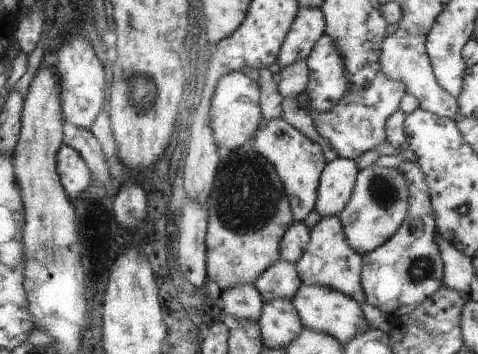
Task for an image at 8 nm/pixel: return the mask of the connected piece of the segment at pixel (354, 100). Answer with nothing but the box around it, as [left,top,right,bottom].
[296,72,406,160]

